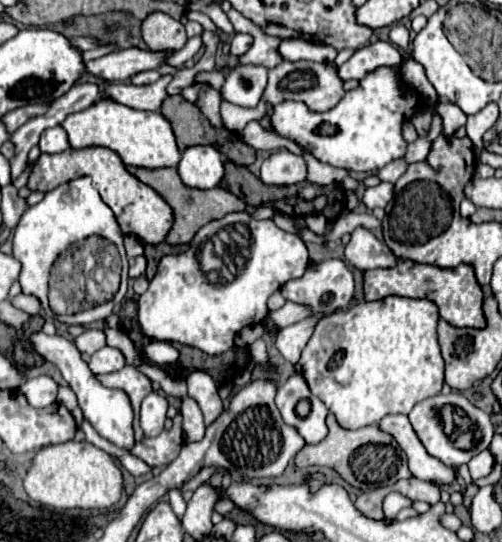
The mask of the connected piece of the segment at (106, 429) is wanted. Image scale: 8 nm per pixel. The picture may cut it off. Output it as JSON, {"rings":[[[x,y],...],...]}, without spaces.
{"rings":[[[42,331],[38,333],[32,333],[28,337],[30,345],[34,347],[34,351],[52,361],[54,365],[58,365],[58,369],[62,371],[66,383],[70,385],[70,389],[76,393],[78,397],[78,405],[84,413],[84,417],[94,425],[94,429],[108,441],[112,441],[114,445],[130,451],[134,447],[134,429],[132,429],[132,419],[134,419],[134,411],[132,411],[132,405],[130,405],[130,399],[126,397],[126,393],[122,393],[122,389],[108,389],[104,387],[96,377],[94,373],[90,371],[90,367],[82,361],[80,357],[80,351],[76,349],[76,345],[72,341],[68,341],[66,337],[60,337],[60,335],[46,335]]]}

